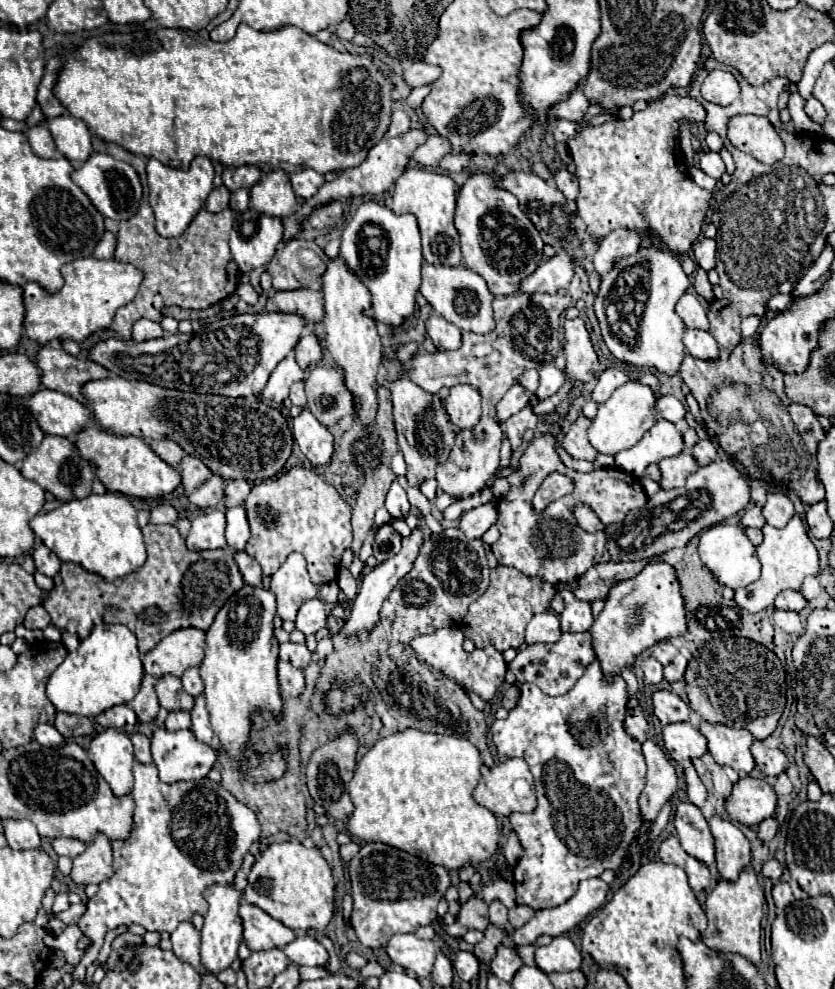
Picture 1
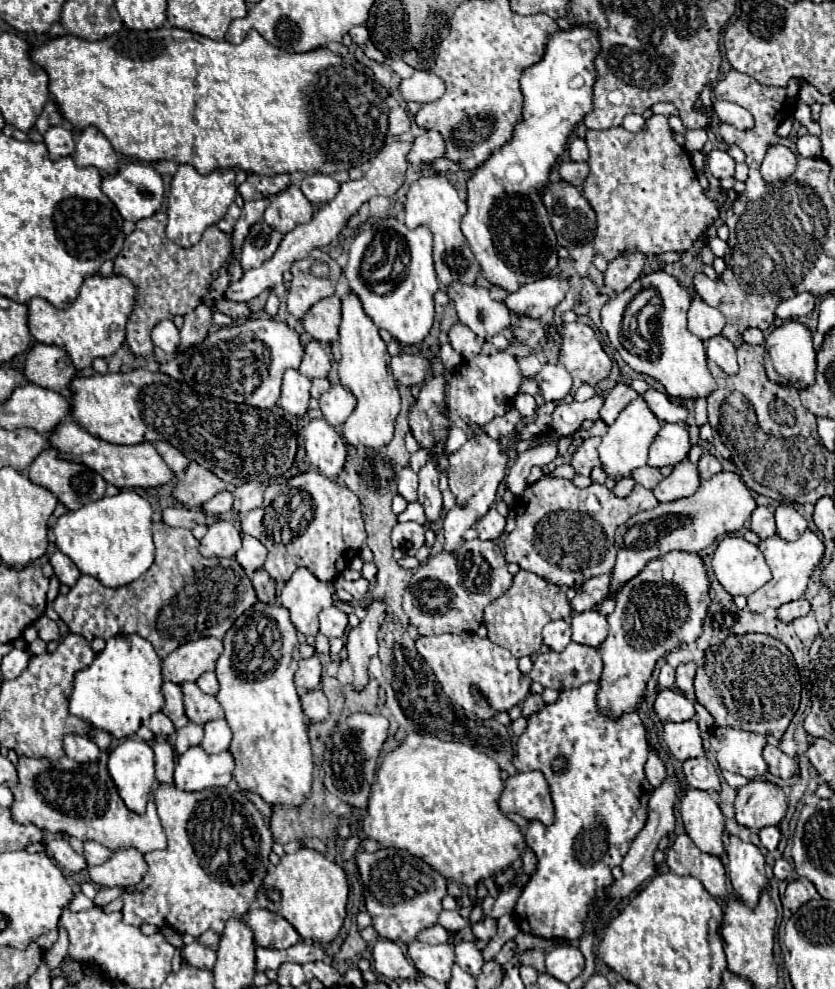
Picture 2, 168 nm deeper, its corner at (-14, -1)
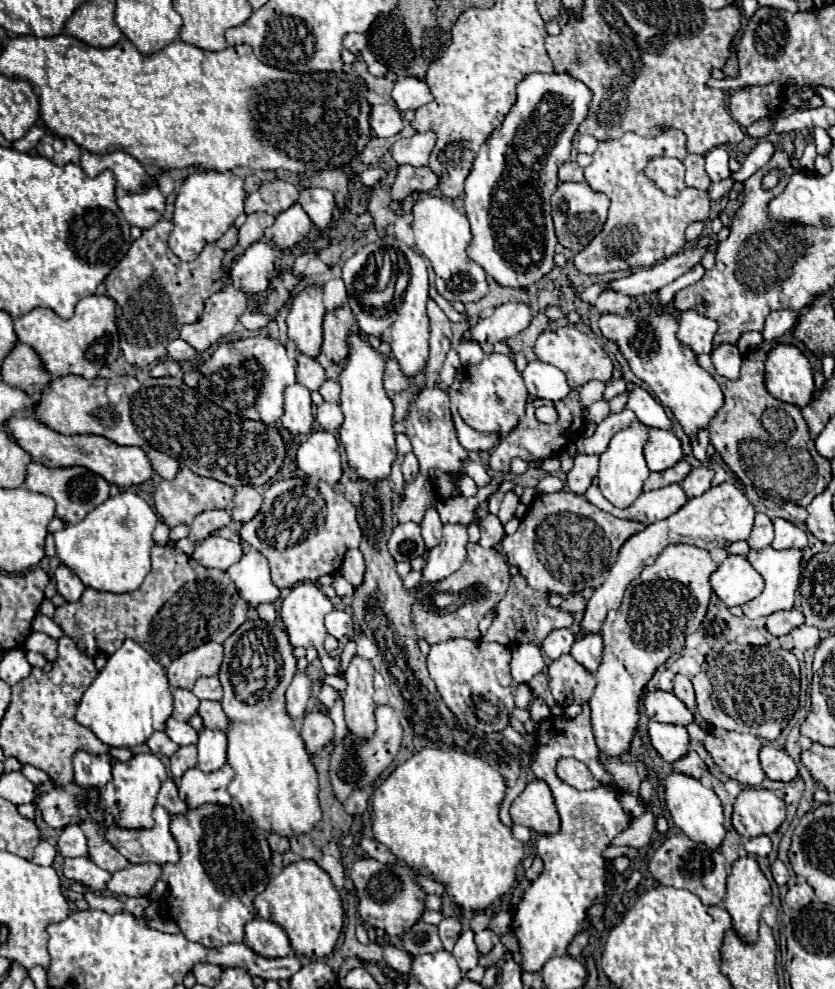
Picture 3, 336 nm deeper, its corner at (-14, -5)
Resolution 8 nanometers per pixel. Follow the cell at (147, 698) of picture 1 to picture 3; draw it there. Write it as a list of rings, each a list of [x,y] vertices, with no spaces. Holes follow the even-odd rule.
[[[176,688],[172,690],[174,694],[174,718],[176,720],[182,720],[182,722],[188,722],[190,716],[198,710],[198,704],[200,700],[190,692],[190,690],[182,690],[182,688]]]

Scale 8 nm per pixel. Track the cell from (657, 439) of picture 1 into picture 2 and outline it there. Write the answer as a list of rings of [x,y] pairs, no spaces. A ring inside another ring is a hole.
[[[664,424],[650,446],[648,466],[674,466],[688,456],[690,436],[684,424]]]

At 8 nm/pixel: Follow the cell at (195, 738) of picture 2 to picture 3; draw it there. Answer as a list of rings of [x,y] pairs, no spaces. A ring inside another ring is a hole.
[[[180,746],[180,750],[176,754],[172,754],[170,758],[170,772],[174,778],[182,778],[182,774],[190,768],[196,766],[196,746]]]

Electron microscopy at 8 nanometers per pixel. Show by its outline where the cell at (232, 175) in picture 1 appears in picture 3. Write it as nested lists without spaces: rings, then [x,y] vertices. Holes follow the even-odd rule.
[[[272,180],[264,182],[258,192],[248,194],[246,198],[246,214],[252,212],[268,212],[276,216],[278,212],[284,212],[292,204],[298,202],[300,190],[284,180]]]

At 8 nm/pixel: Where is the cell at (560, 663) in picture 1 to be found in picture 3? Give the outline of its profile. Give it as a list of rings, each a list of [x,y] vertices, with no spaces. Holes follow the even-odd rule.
[[[566,654],[548,666],[548,686],[556,702],[566,708],[574,702],[586,704],[594,692],[596,680],[582,664]]]

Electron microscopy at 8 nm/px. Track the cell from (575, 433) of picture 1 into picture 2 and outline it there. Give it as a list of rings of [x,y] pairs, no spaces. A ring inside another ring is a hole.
[[[586,438],[578,450],[572,456],[572,466],[578,474],[586,476],[594,466],[600,466],[600,458],[598,458],[598,444],[600,438]]]

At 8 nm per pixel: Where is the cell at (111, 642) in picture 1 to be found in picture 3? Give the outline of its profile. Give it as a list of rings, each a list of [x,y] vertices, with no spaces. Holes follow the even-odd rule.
[[[126,640],[110,658],[108,664],[104,666],[104,670],[98,674],[98,678],[88,686],[88,690],[84,692],[80,704],[78,704],[78,712],[76,712],[76,720],[90,728],[106,746],[110,748],[134,748],[144,744],[152,732],[156,730],[166,730],[166,720],[172,714],[172,692],[168,686],[168,678],[166,678],[166,670],[134,640]]]

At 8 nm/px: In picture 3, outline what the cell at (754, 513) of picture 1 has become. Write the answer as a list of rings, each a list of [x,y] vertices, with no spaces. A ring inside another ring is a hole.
[[[756,514],[754,528],[752,528],[752,534],[748,538],[750,548],[752,550],[762,550],[762,548],[772,544],[772,538],[774,538],[774,528],[772,528],[770,518],[766,514]]]

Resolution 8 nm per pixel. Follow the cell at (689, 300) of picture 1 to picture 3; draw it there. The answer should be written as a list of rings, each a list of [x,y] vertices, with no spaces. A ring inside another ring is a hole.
[[[694,310],[682,312],[678,318],[678,340],[686,344],[694,354],[710,354],[712,352],[712,338],[718,330],[718,324]]]

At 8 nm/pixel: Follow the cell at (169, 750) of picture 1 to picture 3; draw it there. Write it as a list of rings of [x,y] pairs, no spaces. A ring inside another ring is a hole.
[[[226,764],[218,772],[206,774],[198,768],[190,768],[180,784],[178,792],[180,798],[188,804],[188,808],[198,808],[202,804],[218,804],[218,806],[230,806],[232,798],[228,794],[228,784],[234,778],[234,770]]]

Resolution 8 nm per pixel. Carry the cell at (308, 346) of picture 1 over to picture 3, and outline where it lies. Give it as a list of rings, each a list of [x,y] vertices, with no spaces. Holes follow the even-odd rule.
[[[300,354],[298,358],[296,358],[296,380],[302,384],[302,386],[306,386],[310,392],[314,392],[314,390],[318,390],[320,386],[322,386],[322,382],[326,380],[326,372],[324,372],[324,368],[320,366],[320,362],[318,360],[314,360],[314,358],[308,358],[308,356],[304,356],[304,354]]]

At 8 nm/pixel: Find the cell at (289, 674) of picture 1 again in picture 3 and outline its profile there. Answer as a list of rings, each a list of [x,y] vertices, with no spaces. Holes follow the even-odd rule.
[[[310,710],[304,716],[302,732],[300,732],[308,754],[318,754],[324,746],[328,746],[334,738],[334,722],[326,712]]]

